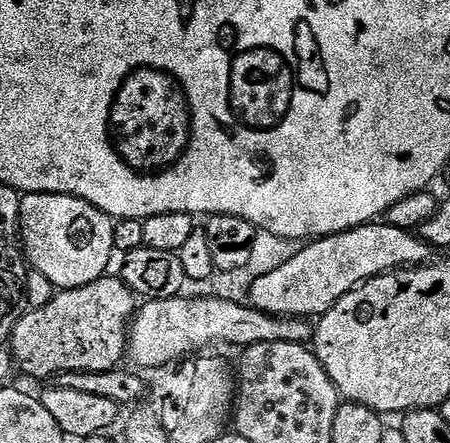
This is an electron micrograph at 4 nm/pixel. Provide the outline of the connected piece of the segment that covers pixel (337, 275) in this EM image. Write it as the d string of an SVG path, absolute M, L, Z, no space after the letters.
M385 223L361 225L348 232L317 238L299 248L280 269L252 284L249 300L253 308L274 316L321 317L364 282L396 269L427 264L430 252L432 246L417 232Z

